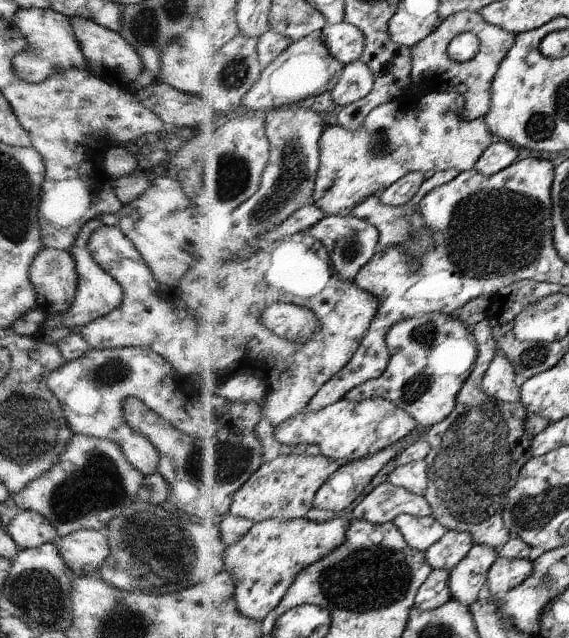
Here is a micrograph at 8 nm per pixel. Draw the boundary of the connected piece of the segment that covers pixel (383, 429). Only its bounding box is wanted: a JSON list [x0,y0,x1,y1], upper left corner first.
[276,396,419,462]

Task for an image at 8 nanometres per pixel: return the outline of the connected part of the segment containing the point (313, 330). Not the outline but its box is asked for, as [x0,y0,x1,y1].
[262,302,322,342]

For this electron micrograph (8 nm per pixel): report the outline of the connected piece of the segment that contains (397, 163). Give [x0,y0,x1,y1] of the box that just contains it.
[313,92,492,216]

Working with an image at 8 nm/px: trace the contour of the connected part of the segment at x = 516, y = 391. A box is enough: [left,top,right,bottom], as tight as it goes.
[483,347,521,404]

